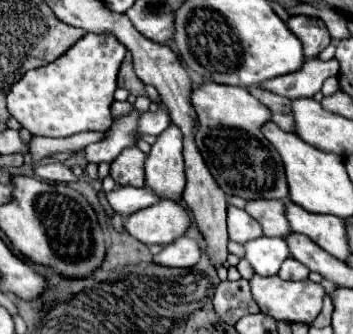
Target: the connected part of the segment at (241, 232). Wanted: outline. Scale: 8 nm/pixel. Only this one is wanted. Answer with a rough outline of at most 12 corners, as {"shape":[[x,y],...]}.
{"shape":[[229,206],[229,238],[245,244],[263,236],[257,220],[245,210]]}

